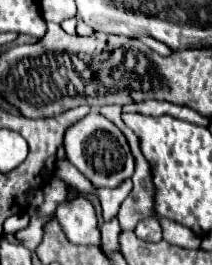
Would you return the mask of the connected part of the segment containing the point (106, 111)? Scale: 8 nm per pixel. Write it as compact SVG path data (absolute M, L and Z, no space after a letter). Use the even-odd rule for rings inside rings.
M106 105L106 107L102 107L102 115L108 117L114 125L120 127L120 131L126 135L128 145L132 149L132 155L136 159L136 171L132 175L134 189L126 197L126 201L122 203L122 207L118 211L120 227L134 231L136 225L142 219L148 219L148 217L154 217L156 215L156 211L154 211L156 187L154 187L154 181L152 181L152 165L142 155L140 141L138 141L136 133L122 121L122 107L118 107L118 105Z

